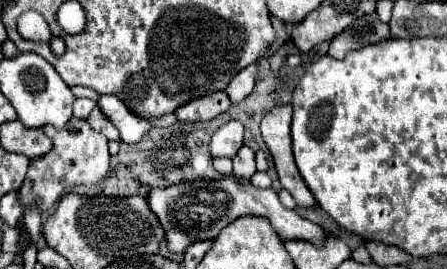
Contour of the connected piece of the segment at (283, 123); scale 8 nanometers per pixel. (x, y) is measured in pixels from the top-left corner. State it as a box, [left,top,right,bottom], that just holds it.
[262,106,316,208]

